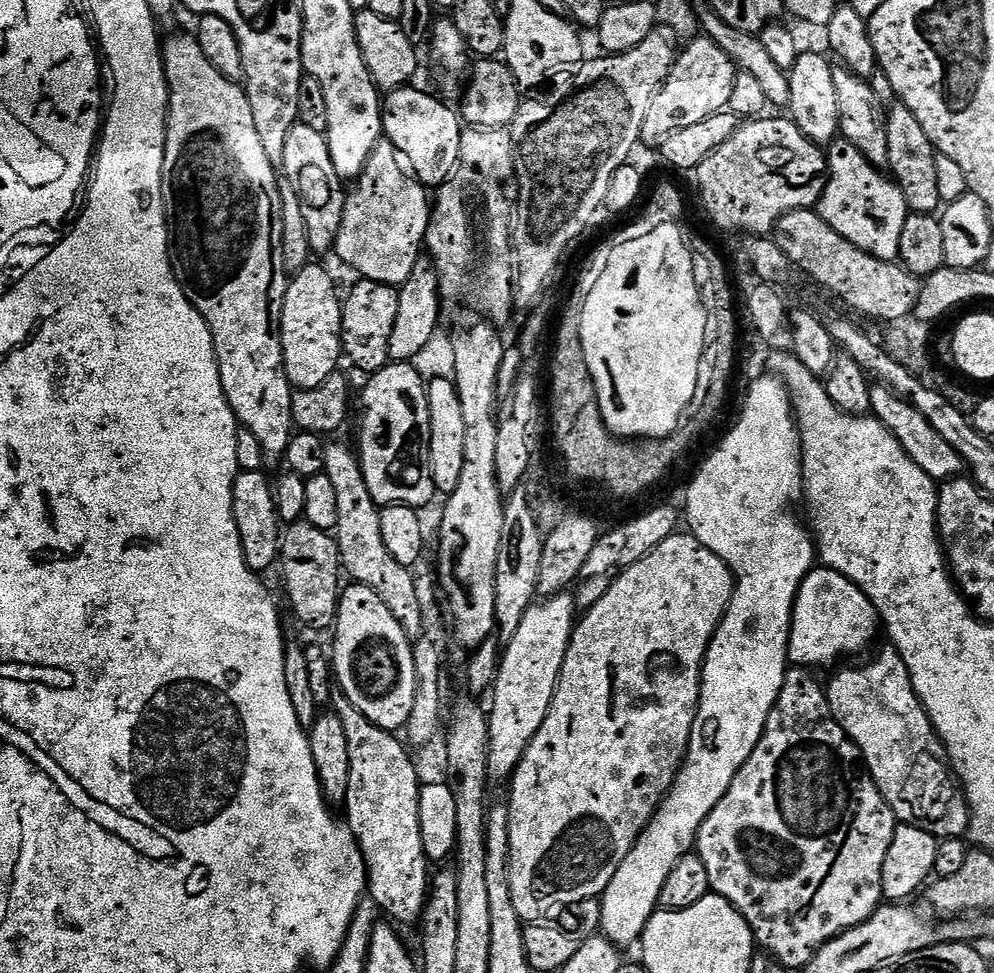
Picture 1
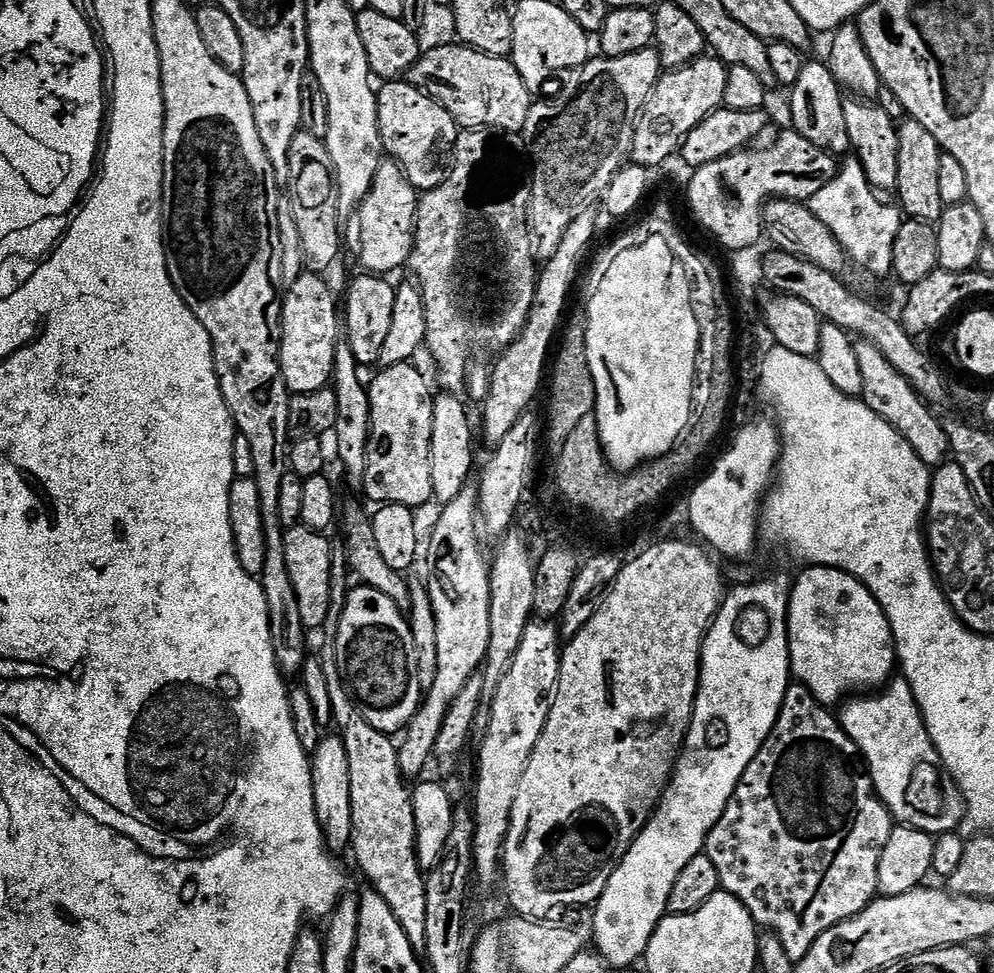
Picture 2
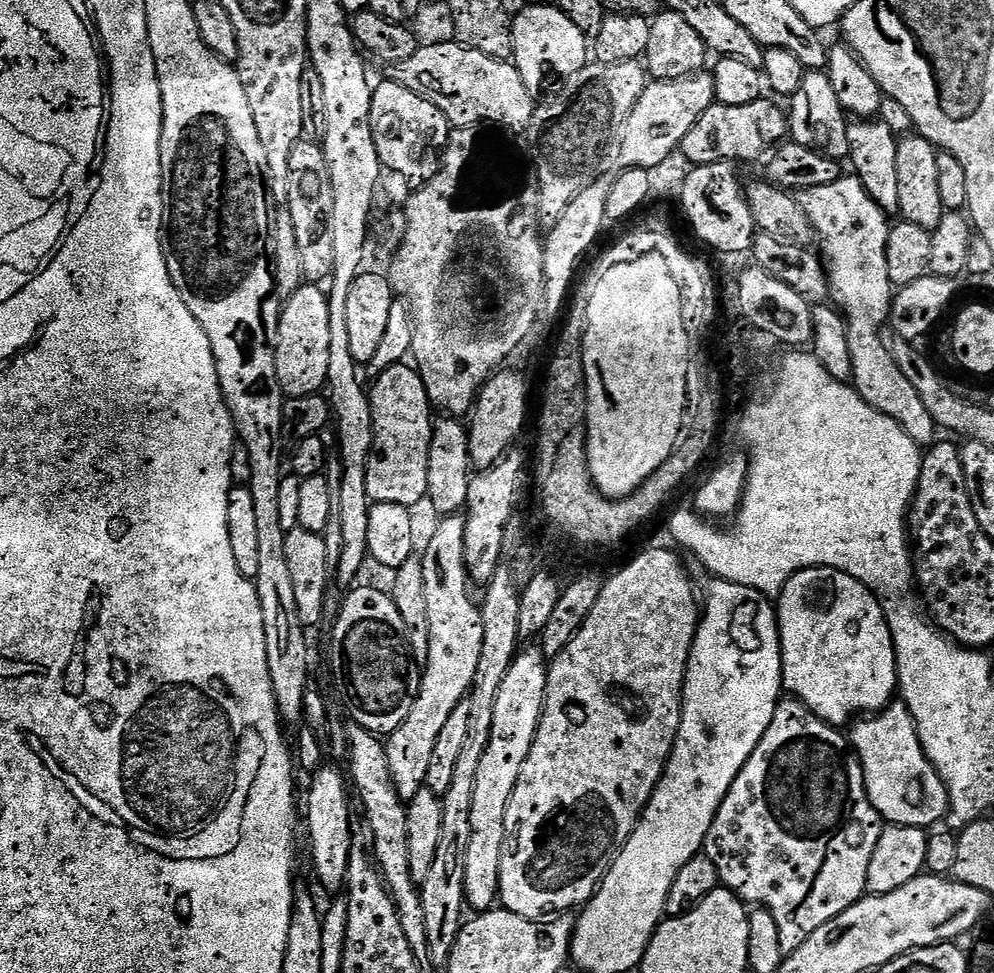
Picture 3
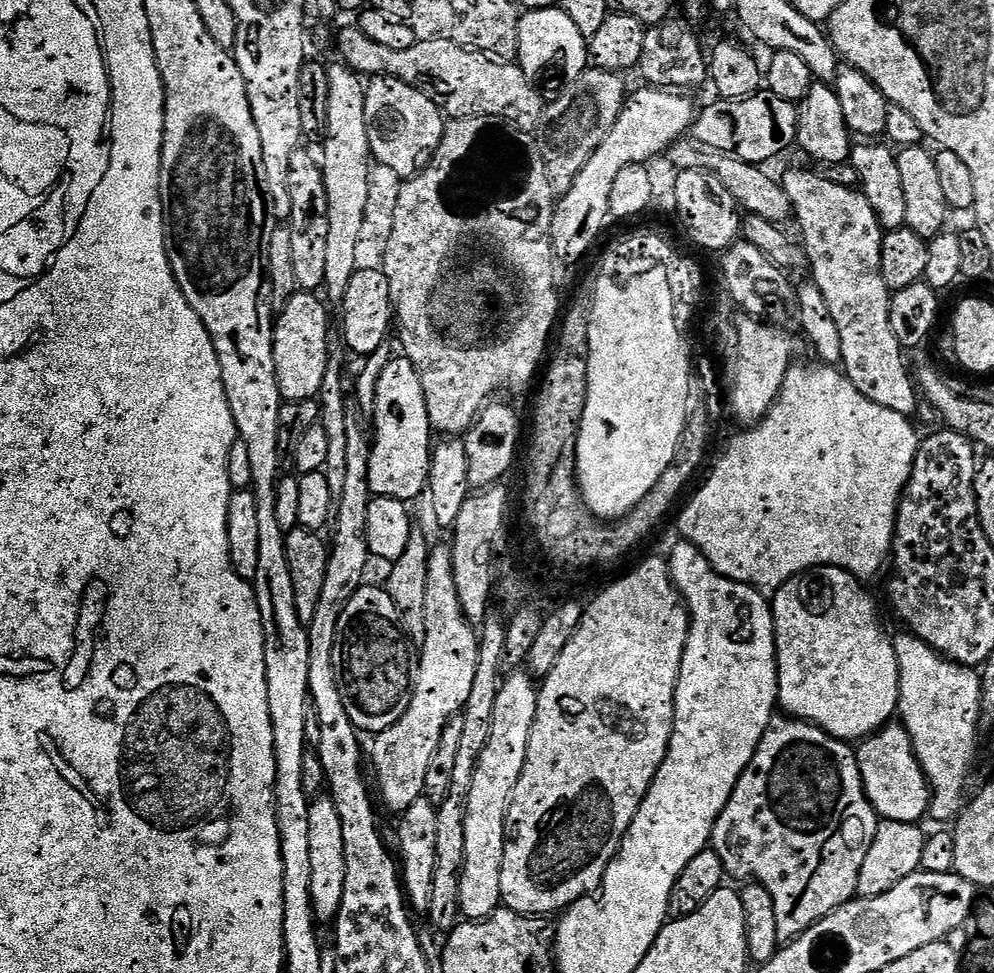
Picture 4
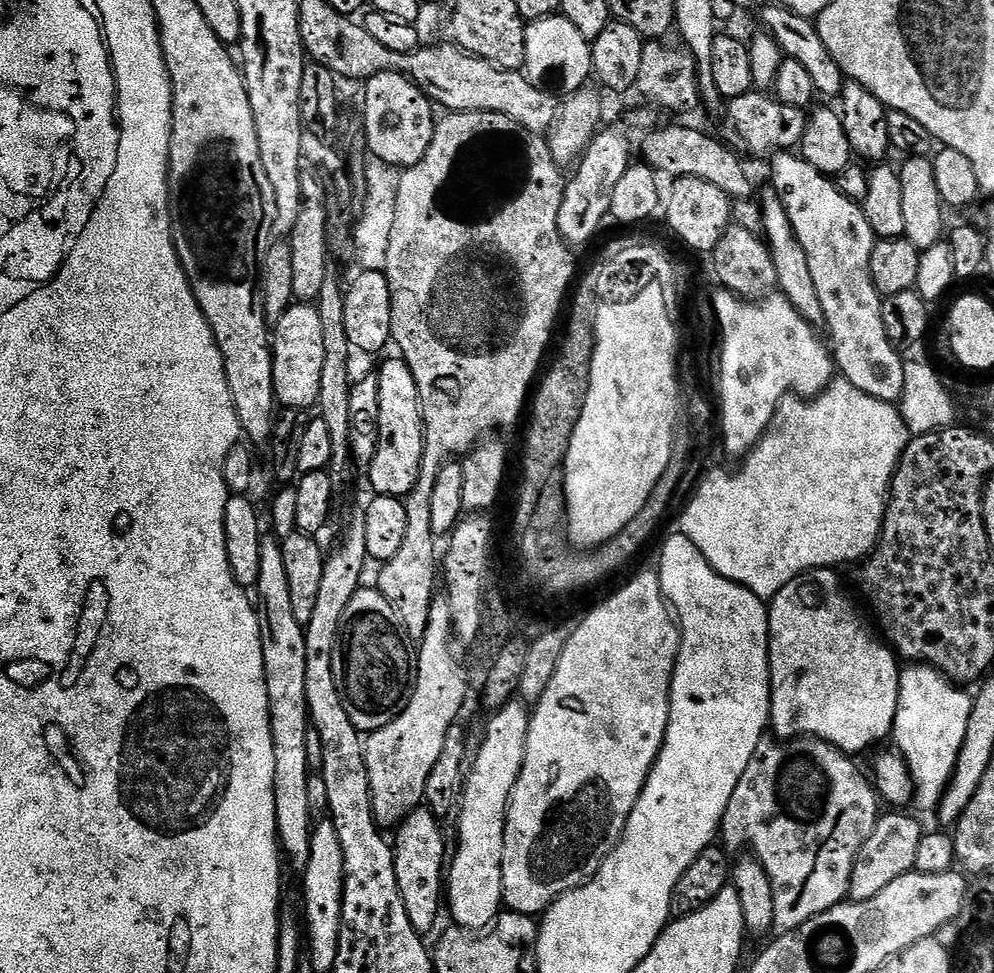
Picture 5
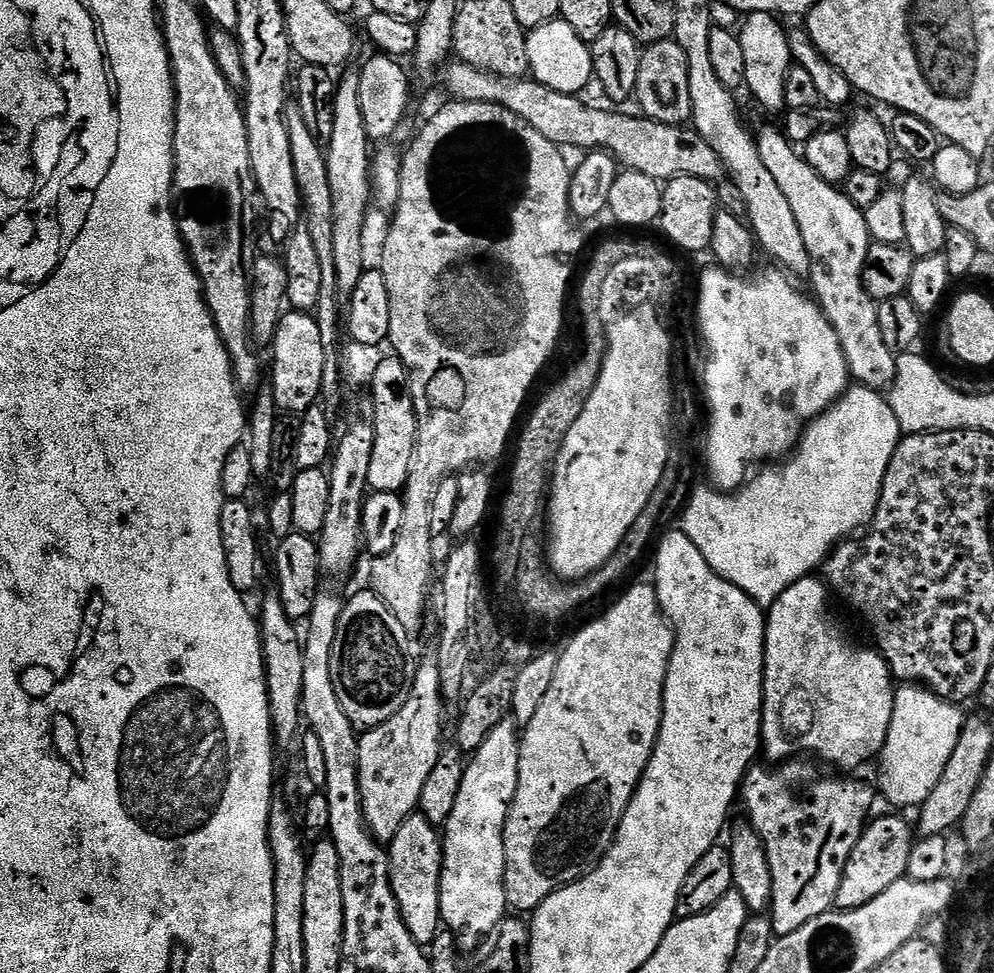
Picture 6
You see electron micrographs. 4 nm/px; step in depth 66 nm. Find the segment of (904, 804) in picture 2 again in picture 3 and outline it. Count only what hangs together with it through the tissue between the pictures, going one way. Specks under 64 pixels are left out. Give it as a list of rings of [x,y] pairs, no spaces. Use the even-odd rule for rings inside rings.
[[[893,702],[888,705],[887,708],[882,712],[878,712],[872,715],[869,715],[867,718],[861,719],[864,720],[856,728],[856,740],[854,736],[854,747],[856,750],[856,755],[860,758],[860,764],[864,767],[864,785],[868,791],[868,797],[870,802],[878,810],[881,820],[887,822],[889,825],[901,824],[902,826],[914,826],[915,828],[922,828],[925,830],[931,829],[933,826],[931,824],[936,824],[945,819],[949,810],[948,803],[948,788],[944,784],[944,780],[938,774],[938,770],[930,762],[928,755],[924,753],[924,748],[920,745],[920,739],[918,738],[918,730],[916,729],[916,723],[914,718],[910,714],[910,710],[902,702]]]

